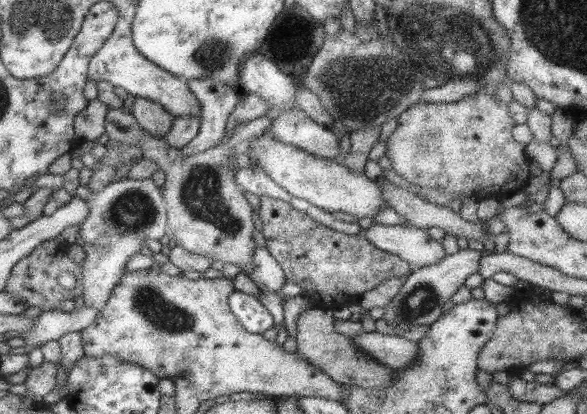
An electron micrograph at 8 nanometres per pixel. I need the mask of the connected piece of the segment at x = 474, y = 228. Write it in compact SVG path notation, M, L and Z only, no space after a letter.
M381 182L380 184L378 183L378 186L380 189L380 198L384 201L384 205L391 207L393 211L396 211L401 215L407 226L418 227L419 229L424 230L428 227L439 227L439 229L443 229L446 233L457 237L461 242L468 239L474 239L481 242L483 237L487 237L487 235L490 235L491 241L493 239L493 235L487 232L487 230L483 231L481 229L479 221L474 223L467 222L459 216L459 212L453 212L449 207L433 205L432 203L425 201L419 195L416 196L407 191L406 188L399 187L391 182Z

